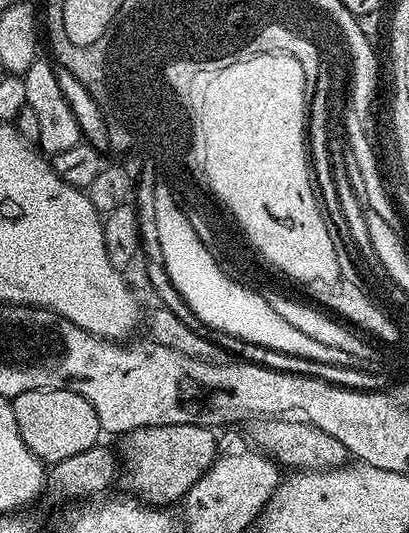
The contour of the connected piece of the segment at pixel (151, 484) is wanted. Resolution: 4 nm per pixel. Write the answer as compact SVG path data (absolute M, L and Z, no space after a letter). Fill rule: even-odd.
M204 423L200 424L180 424L179 426L147 426L146 428L136 428L130 432L124 433L120 437L121 440L121 452L119 448L119 480L120 483L125 483L125 488L130 497L136 498L146 504L152 504L154 506L173 506L176 502L184 501L187 490L191 490L191 486L203 478L205 471L213 464L213 460L217 456L217 436L215 435L212 427L206 426Z

